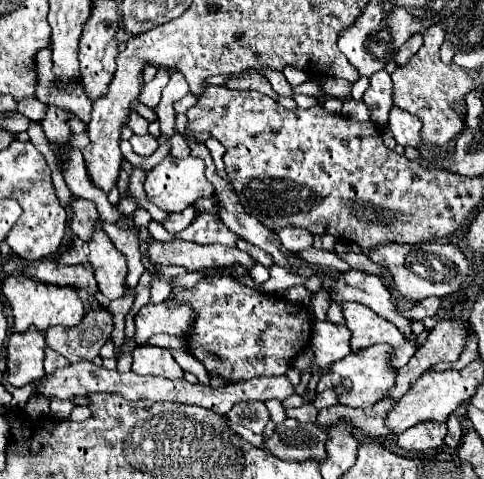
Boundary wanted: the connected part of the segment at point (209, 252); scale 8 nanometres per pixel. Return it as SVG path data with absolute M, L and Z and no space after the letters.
M150 239L148 245L148 261L152 265L182 265L188 271L200 271L200 269L212 269L212 267L224 267L232 263L240 263L246 269L254 265L254 259L240 251L238 247L222 247L222 245L210 245L202 247L198 243L174 239L174 241L156 241Z

